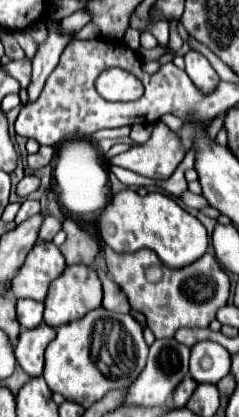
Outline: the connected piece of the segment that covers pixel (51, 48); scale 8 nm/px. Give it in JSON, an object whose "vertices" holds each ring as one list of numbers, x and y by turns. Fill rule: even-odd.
{"vertices":[[50,33,48,41,38,47,38,53,32,59,32,79,30,79,30,85,26,89,28,103,34,103,40,97,44,83,46,83,48,75,56,69,58,59,60,59,64,47,68,45,68,41,70,41,70,37,58,37,56,33]]}

